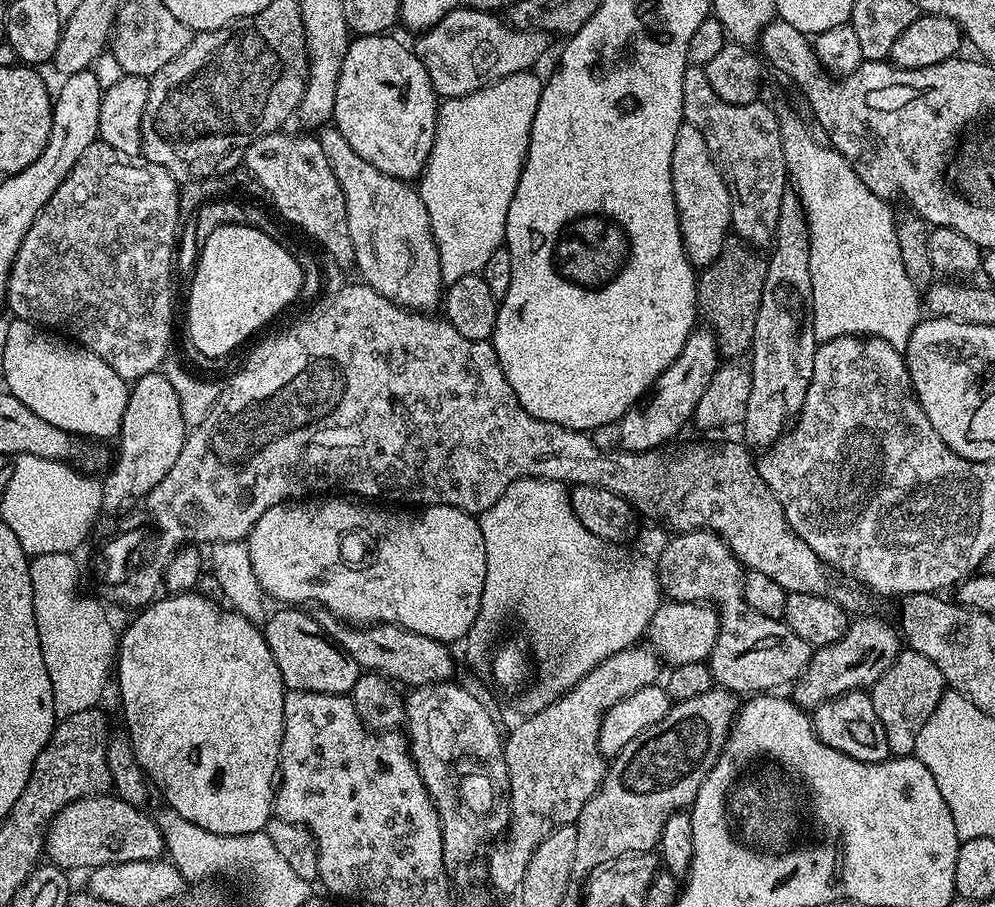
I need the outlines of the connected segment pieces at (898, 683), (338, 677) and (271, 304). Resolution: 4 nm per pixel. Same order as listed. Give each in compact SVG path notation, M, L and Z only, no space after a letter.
M902 650L898 653L896 661L888 667L886 674L882 674L882 678L878 678L878 682L872 685L870 695L874 702L874 710L882 722L882 730L886 730L888 751L893 757L899 758L915 753L918 734L922 734L922 726L926 726L930 714L934 714L945 691L946 685L942 670L938 670L938 666L934 666L934 662L930 662L930 658L926 658L926 654L918 654L911 650Z
M284 606L279 609L281 612L273 611L269 615L268 619L264 621L262 625L262 631L266 638L266 646L270 646L270 654L274 654L274 662L278 666L278 670L282 674L282 682L284 683L285 689L288 690L302 690L303 692L313 692L314 694L334 694L335 696L346 696L351 693L352 687L358 682L360 677L361 669L358 666L358 662L354 662L354 658L350 658L350 654L346 650L342 650L340 645L335 644L330 637L322 630L322 626L318 626L315 615L309 614L307 611L301 610L296 606Z
M251 223L231 224L230 226L218 226L218 230L214 230L214 234L210 234L199 245L200 257L196 260L196 273L192 276L192 289L188 292L188 336L192 339L192 344L204 356L216 356L219 352L232 352L239 346L243 340L248 340L263 324L268 324L283 308L291 306L295 300L301 295L303 286L303 270L299 260L296 261L286 249L283 248L281 241L274 237L267 236L262 230L253 227Z

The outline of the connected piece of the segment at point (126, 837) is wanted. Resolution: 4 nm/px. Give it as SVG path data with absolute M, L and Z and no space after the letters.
M101 794L87 796L67 804L55 818L46 833L46 856L56 867L65 870L84 868L91 870L110 866L111 864L125 864L126 862L142 862L143 860L158 860L165 855L164 833L160 832L156 821L147 811L130 806L115 794Z

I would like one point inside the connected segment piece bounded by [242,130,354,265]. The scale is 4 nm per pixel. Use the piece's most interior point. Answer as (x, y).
(293, 171)

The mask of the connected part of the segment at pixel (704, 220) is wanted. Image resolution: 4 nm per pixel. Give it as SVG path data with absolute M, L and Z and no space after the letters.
M681 123L678 134L674 138L674 158L670 162L670 174L674 182L674 202L678 210L678 222L684 249L688 255L688 261L697 269L703 270L718 258L726 241L730 236L732 226L732 203L730 202L730 190L726 190L726 182L710 154L710 146L706 146L706 138L702 138L702 130L698 126L690 126Z

